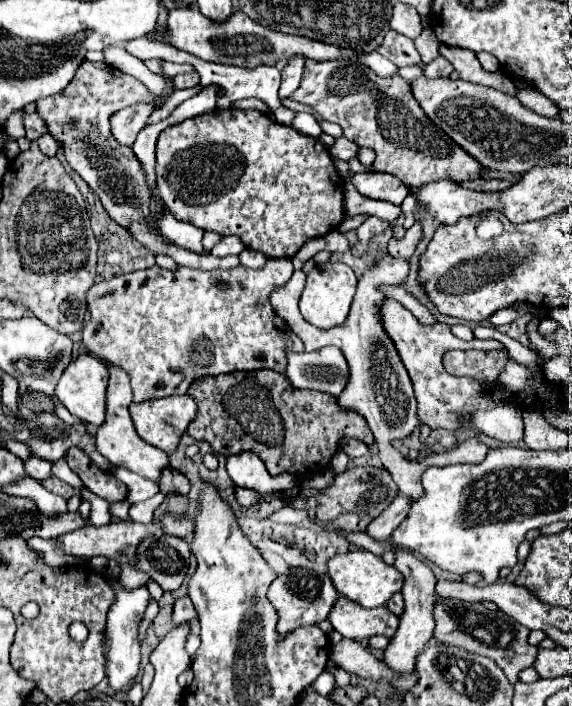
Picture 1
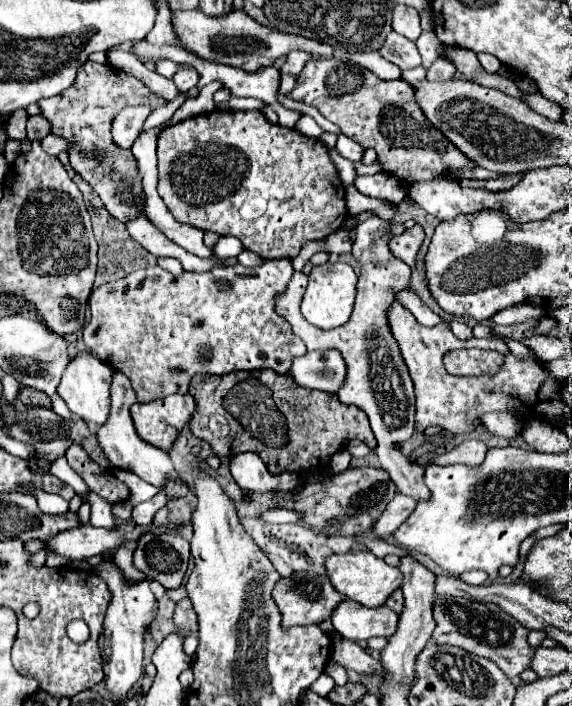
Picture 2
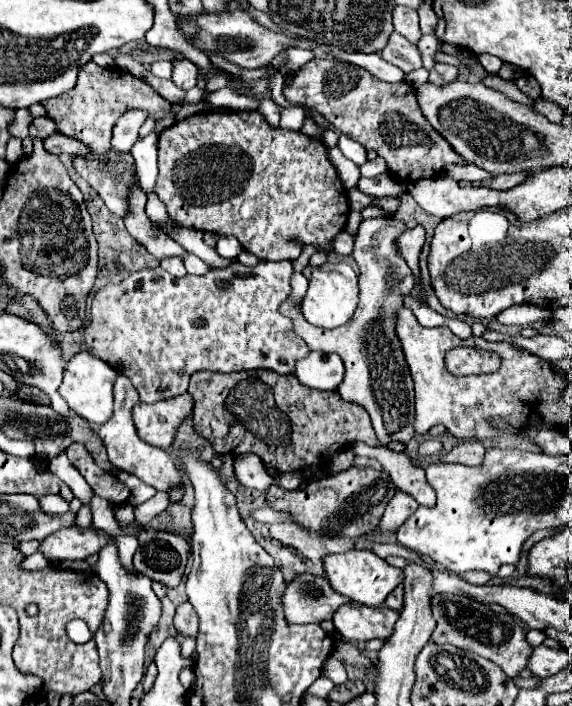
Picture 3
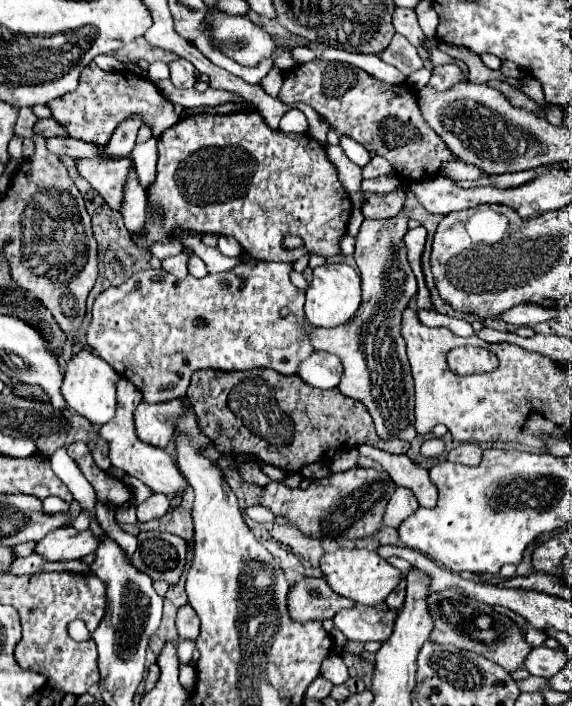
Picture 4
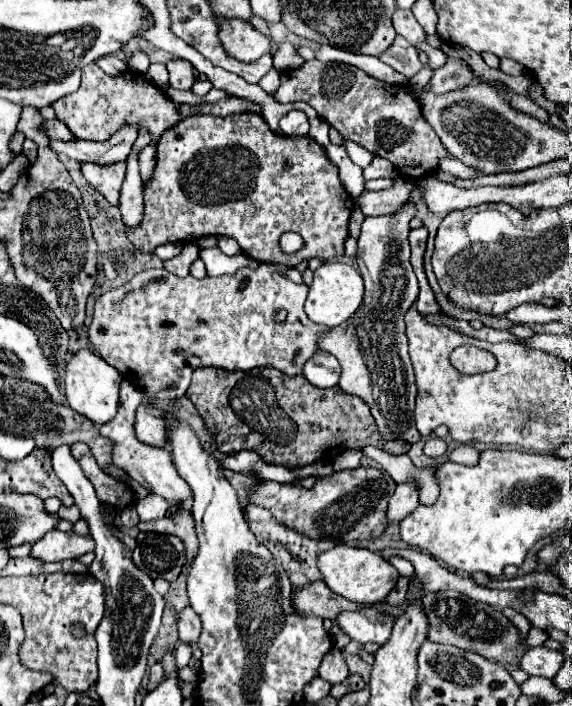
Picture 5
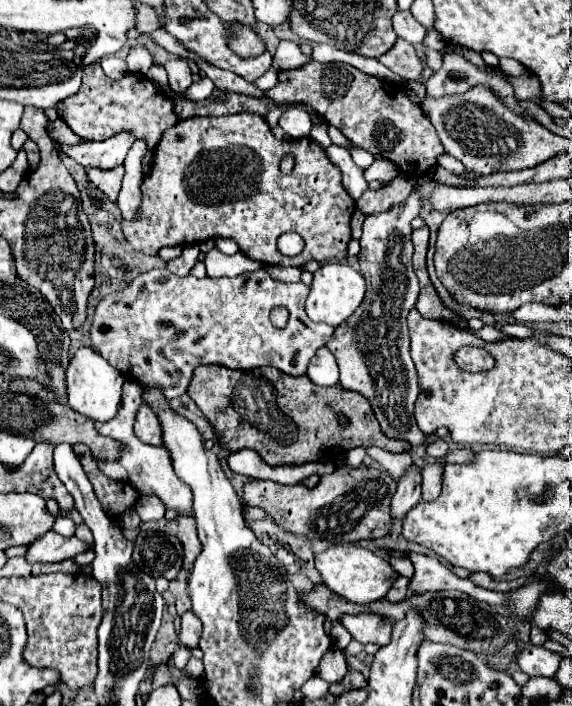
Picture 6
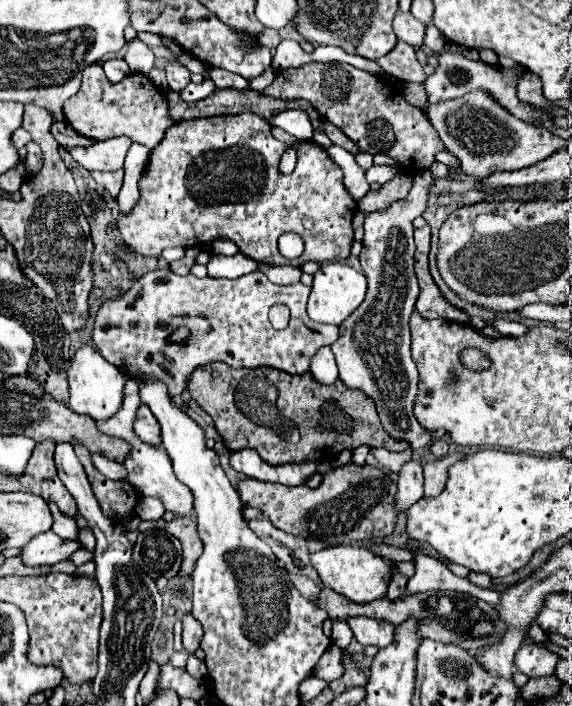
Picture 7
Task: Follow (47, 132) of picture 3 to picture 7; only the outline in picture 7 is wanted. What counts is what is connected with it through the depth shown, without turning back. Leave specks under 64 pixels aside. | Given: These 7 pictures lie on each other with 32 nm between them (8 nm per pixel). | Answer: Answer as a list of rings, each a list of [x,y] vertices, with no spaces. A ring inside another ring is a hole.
[[[54,122],[52,124],[52,136],[58,140],[58,144],[66,146],[66,148],[74,148],[74,146],[92,146],[96,140],[88,140],[86,136],[80,136],[78,132],[72,130],[72,126],[68,126],[66,122]]]

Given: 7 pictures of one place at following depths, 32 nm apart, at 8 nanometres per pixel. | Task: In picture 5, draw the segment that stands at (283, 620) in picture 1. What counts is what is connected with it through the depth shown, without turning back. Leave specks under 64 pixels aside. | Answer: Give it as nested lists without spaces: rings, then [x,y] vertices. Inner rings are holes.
[[[322,580],[320,582],[310,582],[306,588],[298,588],[294,594],[294,604],[296,610],[302,616],[320,616],[320,618],[330,618],[336,620],[336,616],[344,610],[358,610],[360,606],[336,596]]]

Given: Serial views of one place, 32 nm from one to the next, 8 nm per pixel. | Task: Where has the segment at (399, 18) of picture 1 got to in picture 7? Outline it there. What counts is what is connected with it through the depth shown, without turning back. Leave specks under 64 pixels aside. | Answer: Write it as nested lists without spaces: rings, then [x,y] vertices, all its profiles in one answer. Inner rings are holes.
[[[398,12],[394,18],[394,32],[398,40],[410,44],[412,48],[420,48],[424,42],[424,24],[418,22],[412,14]]]

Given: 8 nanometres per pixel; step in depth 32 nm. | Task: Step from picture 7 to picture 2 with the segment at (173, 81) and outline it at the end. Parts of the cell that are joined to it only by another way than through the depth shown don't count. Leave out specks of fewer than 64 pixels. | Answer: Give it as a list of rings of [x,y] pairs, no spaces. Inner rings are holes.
[[[184,64],[176,70],[176,74],[172,76],[174,84],[178,86],[178,90],[186,92],[190,88],[194,88],[198,84],[198,76],[196,76],[196,68],[192,68],[192,64]]]

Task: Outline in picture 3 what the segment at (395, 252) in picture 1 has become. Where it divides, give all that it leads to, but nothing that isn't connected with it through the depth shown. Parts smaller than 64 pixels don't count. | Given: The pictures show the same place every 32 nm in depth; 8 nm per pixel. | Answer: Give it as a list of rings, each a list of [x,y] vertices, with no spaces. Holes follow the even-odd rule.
[[[416,226],[412,230],[406,230],[400,238],[398,238],[398,250],[402,252],[402,256],[406,258],[408,266],[412,268],[414,276],[420,276],[420,268],[418,268],[418,256],[422,252],[424,246],[424,238],[426,232],[422,226]]]

